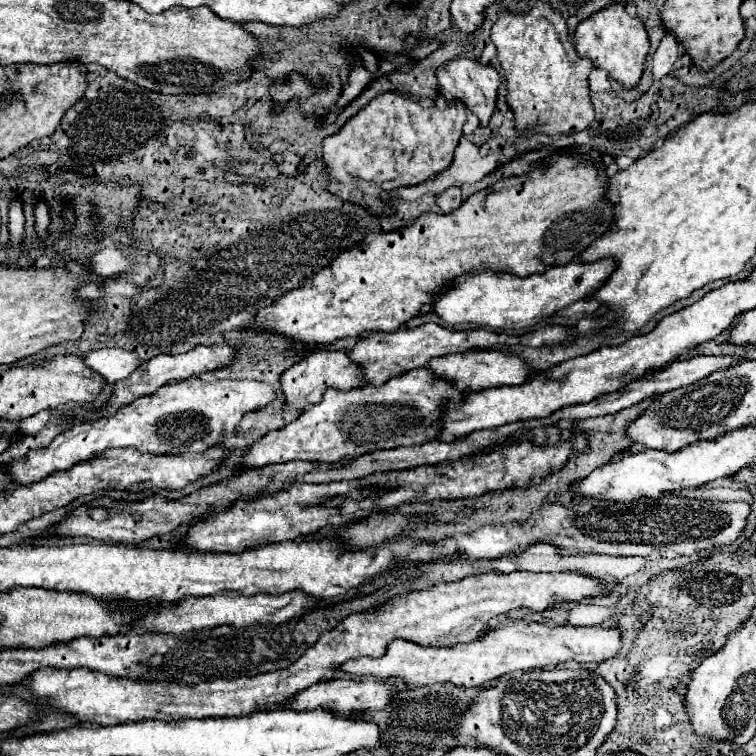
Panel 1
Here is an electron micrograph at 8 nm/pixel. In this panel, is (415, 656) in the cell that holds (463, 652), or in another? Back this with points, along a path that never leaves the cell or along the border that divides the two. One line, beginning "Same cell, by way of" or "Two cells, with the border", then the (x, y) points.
Same cell, by way of (440, 666)

